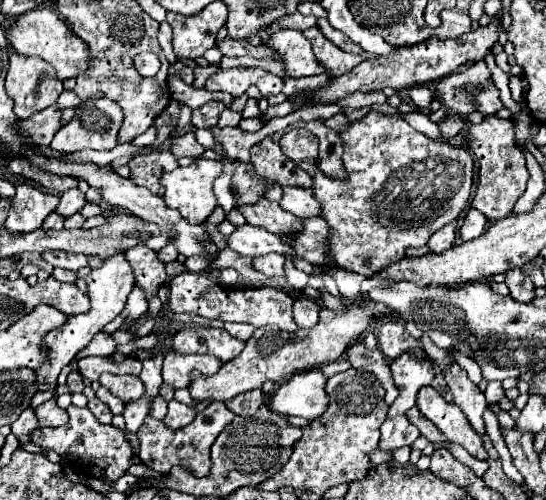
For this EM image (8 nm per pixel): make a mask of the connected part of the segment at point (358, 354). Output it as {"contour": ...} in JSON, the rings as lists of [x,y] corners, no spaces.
{"contour":[[[355,342],[351,348],[347,348],[345,356],[351,360],[353,368],[357,370],[367,370],[367,372],[373,372],[377,376],[377,380],[381,380],[383,388],[387,390],[385,394],[385,402],[391,404],[395,398],[397,398],[397,386],[393,384],[393,378],[391,378],[391,370],[385,362],[385,356],[379,352],[379,350],[367,350],[363,346],[363,342]]]}

